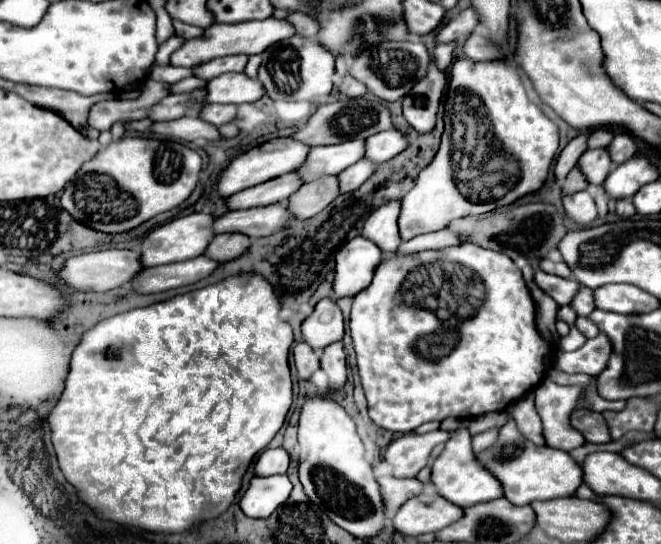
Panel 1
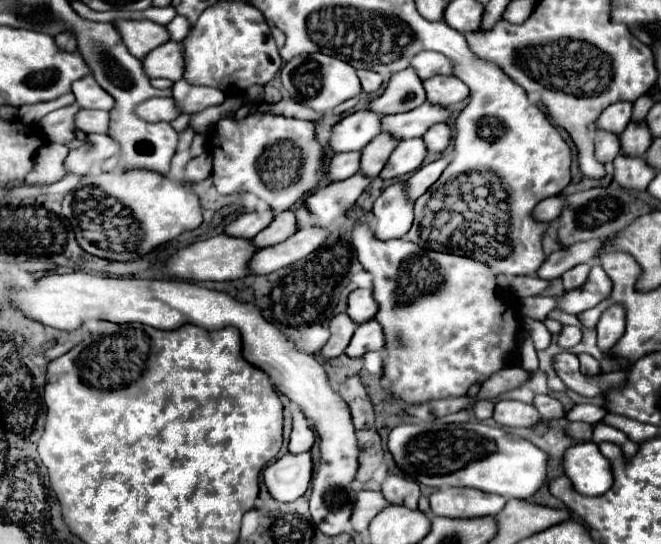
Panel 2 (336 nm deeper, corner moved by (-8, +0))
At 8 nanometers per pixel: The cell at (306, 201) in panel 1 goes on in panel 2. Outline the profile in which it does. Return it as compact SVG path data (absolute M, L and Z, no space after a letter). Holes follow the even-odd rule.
M380 133L376 139L372 139L364 149L362 149L362 169L366 171L366 175L374 175L378 177L378 173L382 171L382 167L386 165L388 157L392 155L392 151L396 149L398 139L392 135L384 135Z

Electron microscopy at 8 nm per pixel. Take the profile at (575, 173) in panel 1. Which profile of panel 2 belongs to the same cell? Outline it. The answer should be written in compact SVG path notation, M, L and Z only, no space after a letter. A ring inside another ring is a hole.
M596 129L594 143L596 143L596 159L600 163L612 161L614 155L618 155L618 151L620 151L618 135L610 133L610 131L604 131L604 129Z

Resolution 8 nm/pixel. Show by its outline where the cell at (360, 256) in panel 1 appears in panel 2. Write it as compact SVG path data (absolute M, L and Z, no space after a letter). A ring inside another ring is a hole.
M396 181L384 189L384 193L374 203L374 217L376 227L374 233L378 239L396 239L404 237L414 219L414 201L408 199L406 181Z

